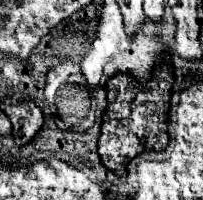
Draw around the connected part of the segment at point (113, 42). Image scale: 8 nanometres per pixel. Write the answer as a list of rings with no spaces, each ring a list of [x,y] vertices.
[[[121,16],[119,20],[111,18],[111,20],[99,22],[95,40],[91,42],[87,56],[81,60],[81,72],[85,74],[89,88],[99,86],[99,78],[103,74],[105,62],[109,62],[113,54],[119,54],[127,48],[129,48],[129,36],[123,30]]]

